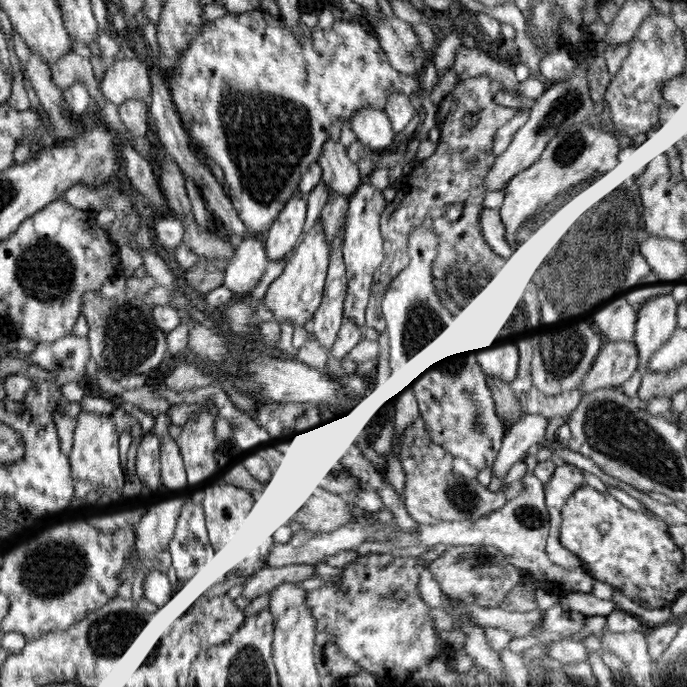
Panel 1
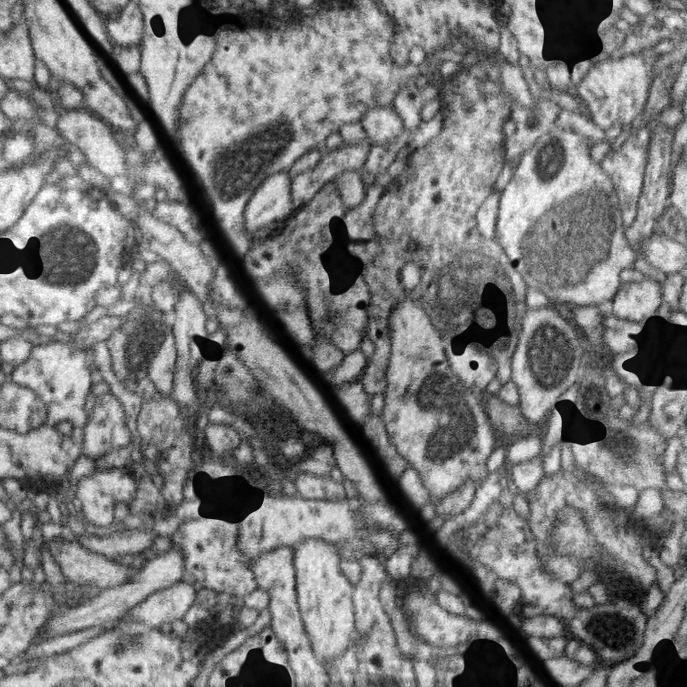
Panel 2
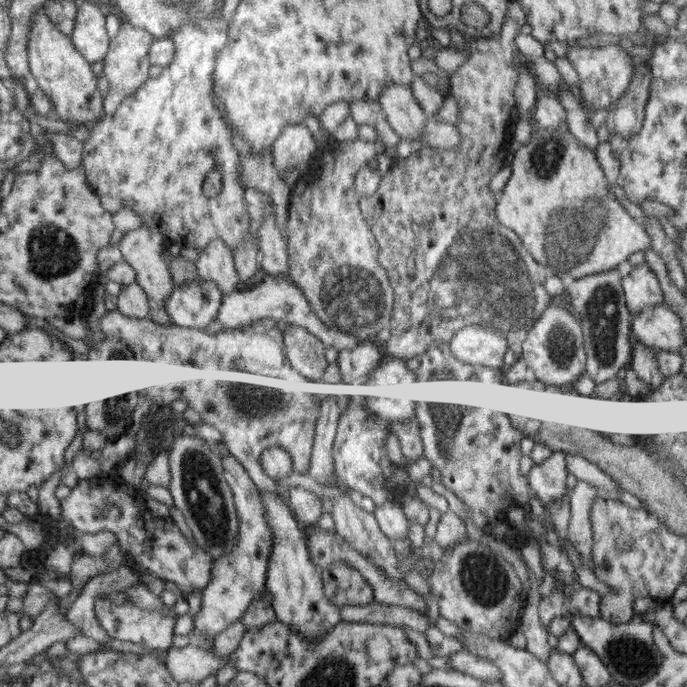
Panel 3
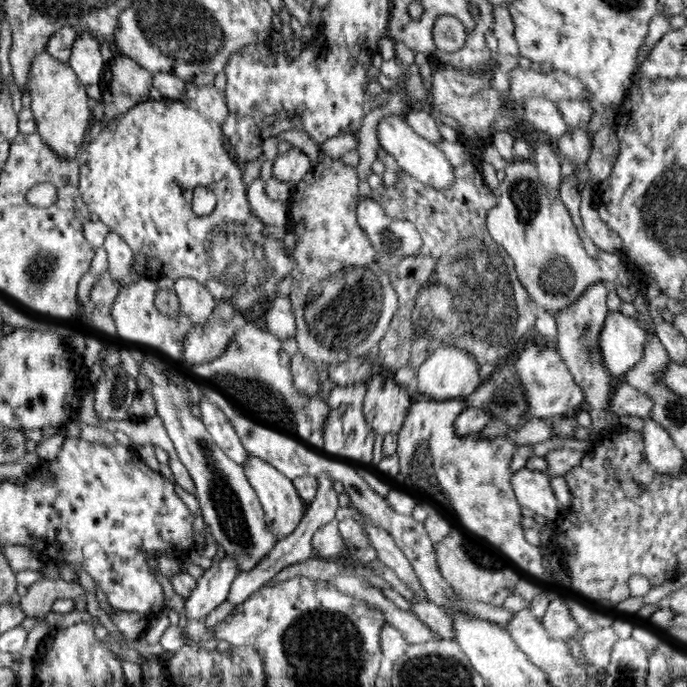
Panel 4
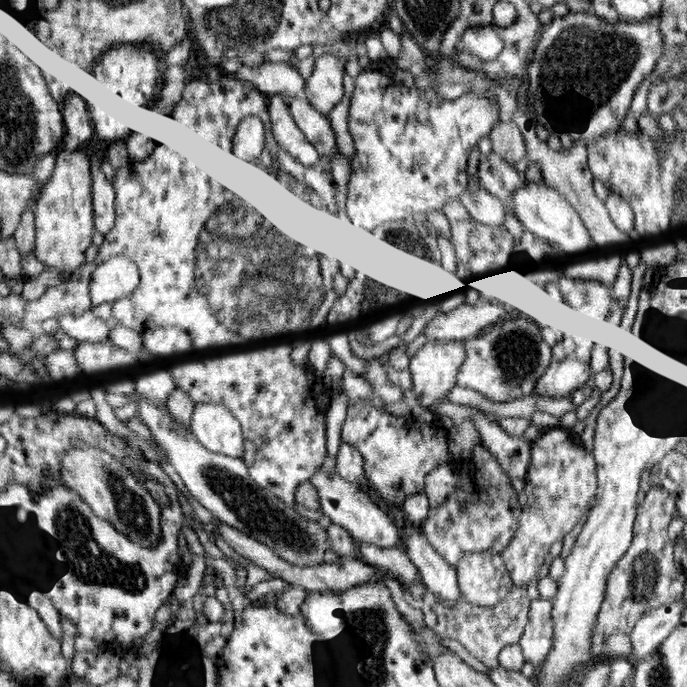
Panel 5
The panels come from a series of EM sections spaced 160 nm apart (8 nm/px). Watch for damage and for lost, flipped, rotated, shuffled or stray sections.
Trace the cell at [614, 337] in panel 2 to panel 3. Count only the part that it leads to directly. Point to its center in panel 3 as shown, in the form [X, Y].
[658, 328]

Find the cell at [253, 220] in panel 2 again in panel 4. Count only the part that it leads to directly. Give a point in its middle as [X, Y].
[292, 167]

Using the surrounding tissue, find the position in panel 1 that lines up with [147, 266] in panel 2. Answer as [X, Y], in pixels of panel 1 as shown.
[134, 292]

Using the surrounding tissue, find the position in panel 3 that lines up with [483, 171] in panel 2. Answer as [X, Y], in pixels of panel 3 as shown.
[489, 151]

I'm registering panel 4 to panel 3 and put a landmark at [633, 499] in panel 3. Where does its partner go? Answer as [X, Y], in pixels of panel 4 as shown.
[630, 499]

